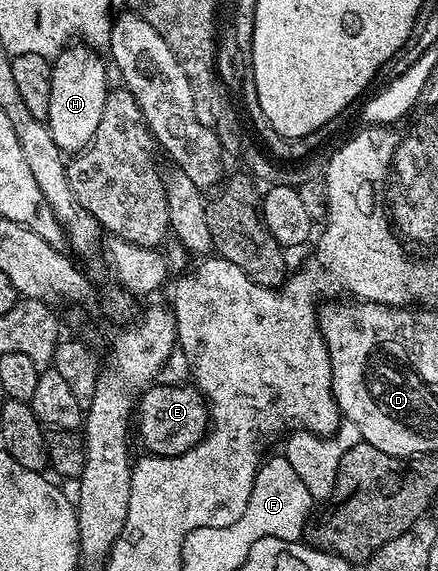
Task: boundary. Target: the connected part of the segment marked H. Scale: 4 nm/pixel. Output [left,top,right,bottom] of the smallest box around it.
[48,42,111,154]

